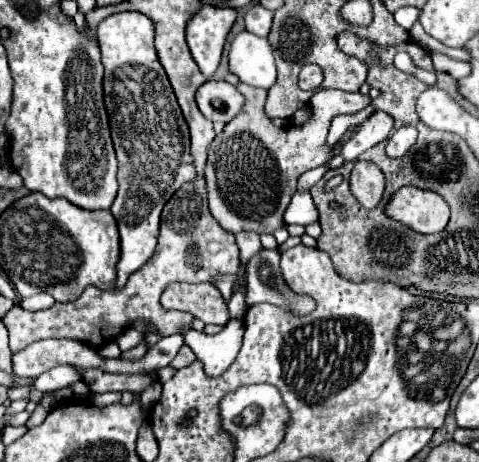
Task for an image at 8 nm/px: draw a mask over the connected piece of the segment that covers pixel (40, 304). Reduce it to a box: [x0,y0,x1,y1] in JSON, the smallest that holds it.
[22,294,54,310]

